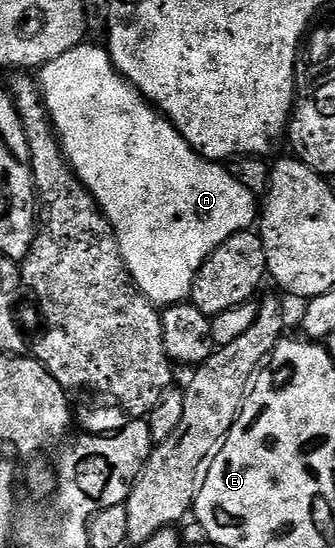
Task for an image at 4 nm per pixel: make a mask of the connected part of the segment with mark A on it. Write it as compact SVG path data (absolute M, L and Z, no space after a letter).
M83 46L73 48L68 54L45 64L40 70L40 76L42 76L42 80L40 79L42 99L46 101L46 109L50 112L50 121L54 123L54 131L57 132L59 140L62 141L62 152L66 155L67 162L70 163L70 169L77 174L81 184L90 191L94 201L101 208L102 215L106 217L106 221L113 228L114 235L118 238L120 254L124 258L126 268L130 271L134 284L155 306L169 306L189 301L196 274L202 269L207 258L221 244L228 242L228 238L255 227L256 221L260 216L259 201L248 190L244 190L244 186L240 186L240 182L236 182L236 178L230 173L229 167L225 163L204 159L170 125L170 121L153 104L149 103L146 97L141 96L137 88L133 88L123 78L110 60L109 51L105 47L89 48L89 46Z

